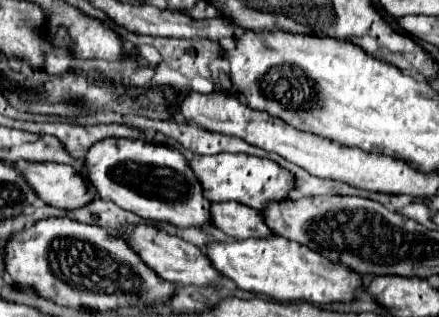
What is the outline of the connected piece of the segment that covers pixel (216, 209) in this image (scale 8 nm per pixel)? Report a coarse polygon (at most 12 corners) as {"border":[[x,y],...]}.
{"border":[[211,203],[211,225],[235,239],[271,237],[261,211]]}

